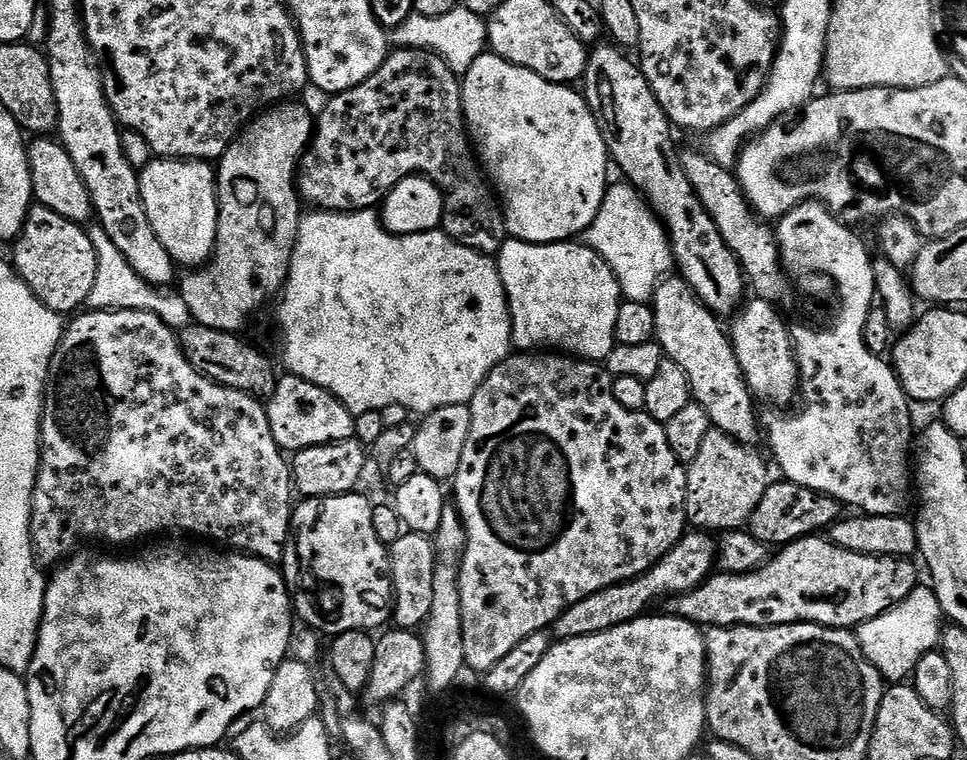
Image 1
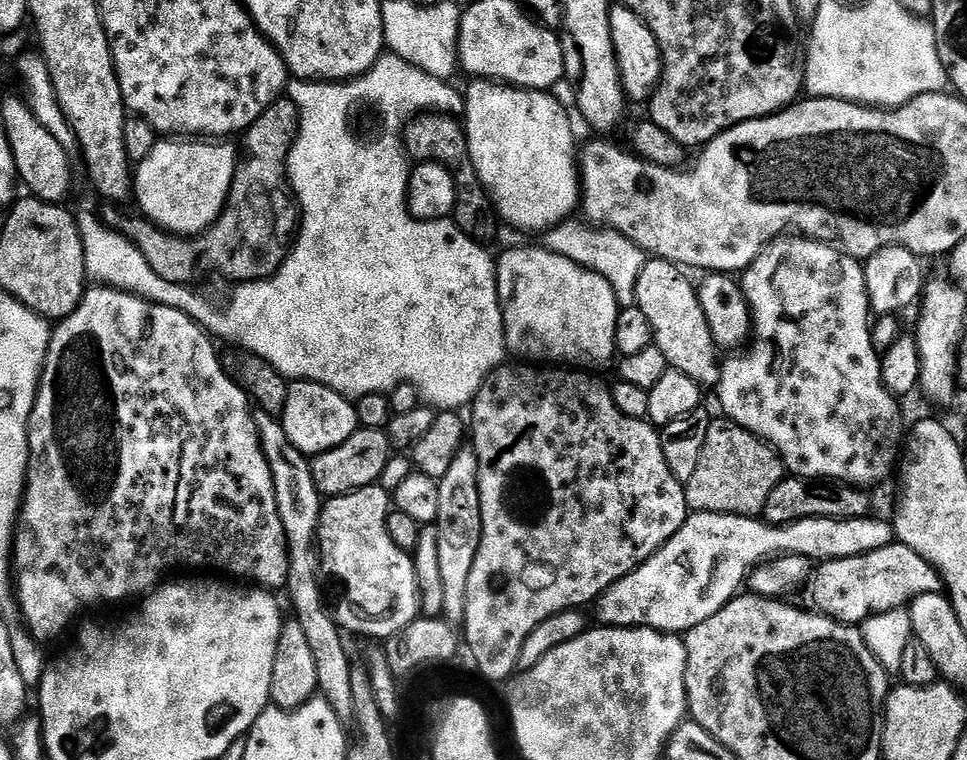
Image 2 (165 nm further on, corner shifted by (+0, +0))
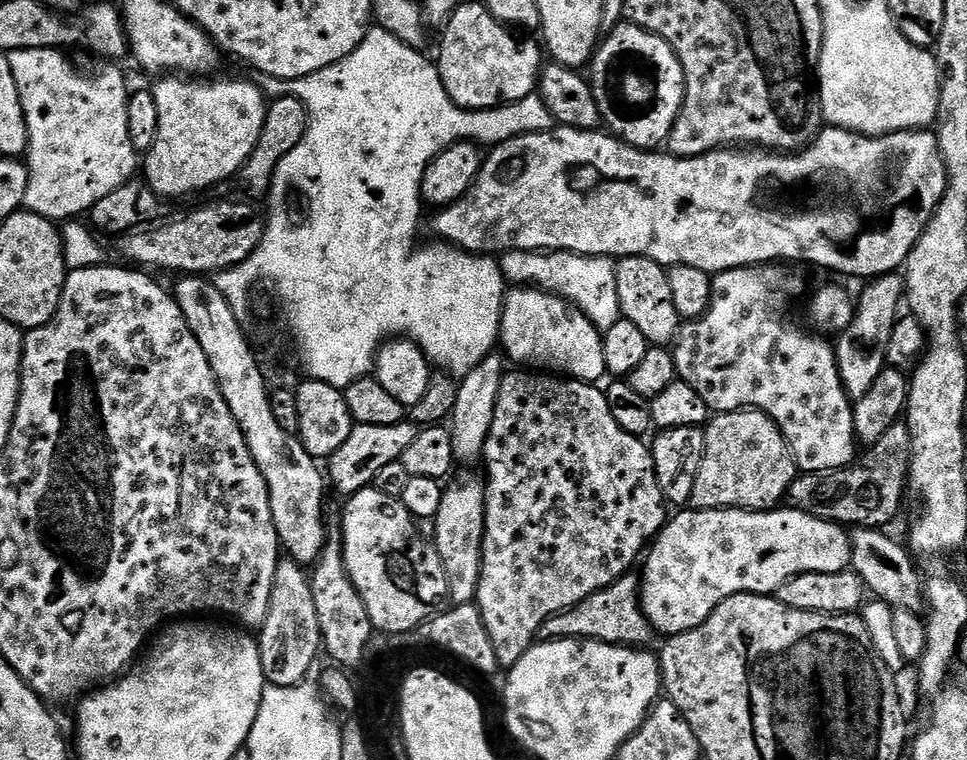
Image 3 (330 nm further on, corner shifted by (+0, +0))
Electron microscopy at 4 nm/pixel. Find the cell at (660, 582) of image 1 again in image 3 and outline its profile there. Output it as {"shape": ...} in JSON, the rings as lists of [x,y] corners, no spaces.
{"shape":[[[787,506],[777,507],[775,510],[769,510],[767,512],[745,512],[743,508],[701,508],[699,510],[680,510],[680,512],[671,517],[665,523],[665,526],[661,532],[659,532],[656,536],[656,539],[651,541],[650,547],[647,549],[646,555],[642,560],[642,568],[644,564],[644,576],[641,575],[639,577],[640,581],[640,608],[644,612],[644,617],[648,620],[648,623],[652,625],[653,629],[657,633],[661,632],[661,637],[667,638],[669,636],[677,636],[678,634],[682,634],[683,632],[688,632],[692,628],[697,628],[698,626],[702,626],[702,622],[706,622],[706,618],[710,618],[710,614],[725,600],[726,598],[730,598],[731,596],[737,596],[738,594],[742,594],[743,592],[752,592],[756,596],[766,596],[769,594],[776,593],[781,586],[787,582],[787,580],[793,580],[796,576],[801,576],[802,574],[810,574],[811,572],[817,572],[818,574],[834,574],[835,572],[845,571],[851,565],[852,562],[852,538],[851,535],[841,525],[830,521],[830,520],[819,520],[818,518],[814,518],[810,514],[806,514],[805,512],[799,512],[798,510],[794,510],[793,508],[789,508]]]}

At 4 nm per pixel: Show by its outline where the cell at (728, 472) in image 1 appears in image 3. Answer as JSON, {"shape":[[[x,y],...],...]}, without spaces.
{"shape":[[[755,410],[721,412],[713,415],[704,428],[704,453],[702,454],[702,462],[698,466],[698,478],[694,478],[694,490],[692,491],[690,504],[696,510],[701,508],[743,508],[745,512],[767,512],[775,509],[787,497],[788,488],[791,486],[793,480],[796,479],[797,475],[796,461],[792,459],[792,454],[788,451],[788,444],[784,441],[784,435],[780,432],[780,427],[768,415]]]}

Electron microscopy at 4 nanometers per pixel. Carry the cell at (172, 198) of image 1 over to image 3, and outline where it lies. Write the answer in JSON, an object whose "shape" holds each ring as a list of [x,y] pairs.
{"shape":[[[168,74],[160,80],[156,85],[150,88],[154,103],[158,106],[158,134],[154,138],[154,146],[143,157],[142,160],[142,176],[146,183],[149,184],[157,196],[167,198],[167,196],[188,196],[191,192],[200,192],[203,188],[212,188],[215,184],[220,184],[223,180],[228,180],[237,175],[240,167],[248,161],[250,154],[254,150],[254,146],[258,142],[258,138],[262,134],[262,126],[264,119],[268,113],[269,101],[266,99],[265,93],[262,91],[259,83],[251,84],[248,80],[212,80],[216,78],[185,78],[180,74]]]}

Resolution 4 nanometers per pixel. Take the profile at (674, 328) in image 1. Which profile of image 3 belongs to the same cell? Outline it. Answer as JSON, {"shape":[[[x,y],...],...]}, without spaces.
{"shape":[[[626,256],[617,259],[615,266],[621,317],[634,322],[634,326],[638,326],[638,330],[642,330],[642,335],[648,339],[649,345],[671,345],[682,321],[678,310],[674,310],[674,298],[670,295],[665,265],[654,262],[650,258]]]}

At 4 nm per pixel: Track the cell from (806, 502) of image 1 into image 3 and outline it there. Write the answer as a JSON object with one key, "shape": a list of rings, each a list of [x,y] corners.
{"shape":[[[904,422],[894,423],[876,444],[871,445],[859,457],[858,462],[853,462],[846,468],[838,470],[822,470],[821,472],[800,472],[788,488],[786,497],[787,507],[810,514],[819,520],[830,520],[841,526],[857,528],[883,529],[900,512],[900,503],[906,496],[908,482],[908,462],[912,450],[912,439],[908,433],[908,425]]]}

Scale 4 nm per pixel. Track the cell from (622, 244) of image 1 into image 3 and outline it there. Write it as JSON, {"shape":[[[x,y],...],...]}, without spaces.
{"shape":[[[506,252],[499,257],[505,281],[512,286],[535,286],[578,306],[601,330],[622,319],[615,263],[607,256],[579,256],[576,252]]]}

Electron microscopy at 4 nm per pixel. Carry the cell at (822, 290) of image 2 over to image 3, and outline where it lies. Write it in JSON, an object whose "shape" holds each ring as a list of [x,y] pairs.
{"shape":[[[749,266],[747,268],[731,268],[725,272],[717,272],[712,276],[712,297],[708,303],[708,309],[698,320],[686,320],[681,323],[680,329],[676,331],[676,338],[670,345],[670,351],[676,363],[676,374],[681,380],[685,380],[698,394],[702,394],[702,402],[713,413],[739,412],[741,410],[755,410],[764,412],[768,417],[780,427],[780,432],[784,435],[784,441],[788,444],[788,451],[792,454],[792,459],[796,461],[797,469],[800,472],[821,472],[822,470],[838,470],[846,468],[857,459],[858,441],[854,428],[853,401],[848,399],[842,386],[838,368],[836,366],[836,349],[831,343],[828,344],[820,336],[811,336],[808,332],[803,332],[800,328],[795,328],[792,324],[784,321],[784,311],[788,308],[788,299],[792,292],[799,290],[799,280],[791,276],[788,272],[783,272],[780,266]]]}

